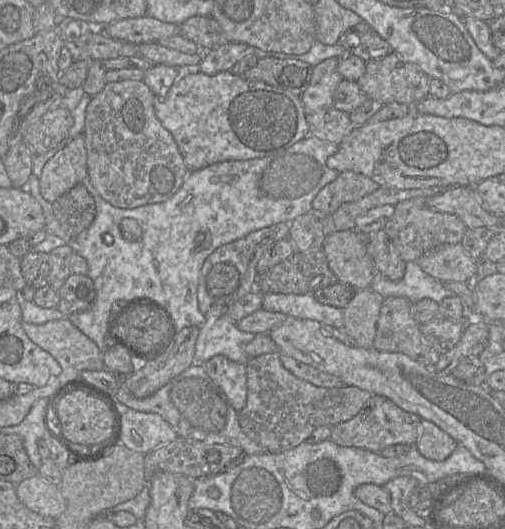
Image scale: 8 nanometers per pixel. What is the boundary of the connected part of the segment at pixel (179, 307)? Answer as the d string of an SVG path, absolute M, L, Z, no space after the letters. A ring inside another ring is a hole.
M85 94L77 107L72 111L74 123L63 142L45 154L33 156L32 174L24 188L21 188L29 192L40 204L45 217L46 231L63 239L65 245L70 246L77 255L83 257L88 263L87 276L93 281L95 287L95 301L88 310L73 313L66 316L66 318L83 334L94 341L102 353L106 348L106 325L110 319L113 303L117 300L129 301L136 297L146 297L167 313L176 331L189 326L199 328L194 352L194 361L196 363L204 364L213 356L221 354L234 362L245 364L248 357L244 352L244 346L256 334L239 330L236 323L223 315L206 318L199 310L197 290L203 263L215 249L224 244L243 238L250 232L264 227L281 222L290 223L296 217L312 211L312 201L317 193L339 175L336 170L330 169L326 164L328 157L337 152L338 145L309 135L281 153L262 158L230 160L211 164L189 172L180 189L169 200L134 209L122 209L112 206L99 195L87 175L81 184L88 190L95 202L95 218L92 224L78 237L69 238L56 219L52 204L41 196L39 178L45 164L58 151L76 136L84 135L86 108L91 99L89 95ZM125 218L137 221L142 229L142 235L139 239L128 240L122 235L121 221Z

